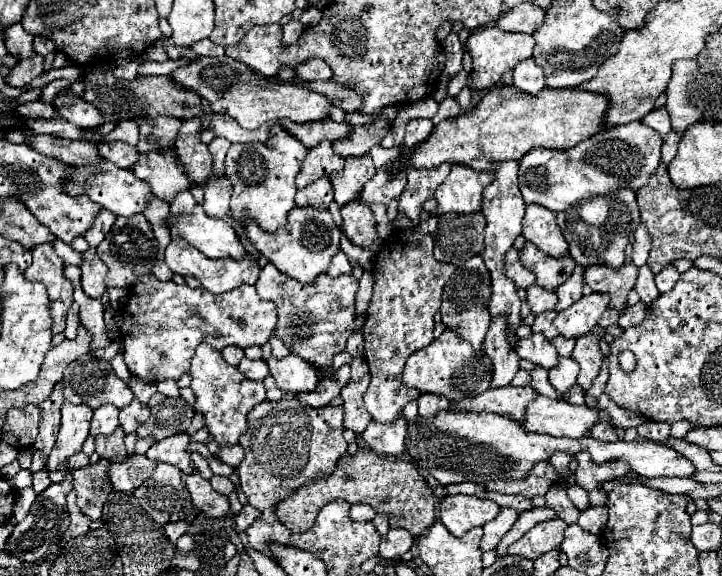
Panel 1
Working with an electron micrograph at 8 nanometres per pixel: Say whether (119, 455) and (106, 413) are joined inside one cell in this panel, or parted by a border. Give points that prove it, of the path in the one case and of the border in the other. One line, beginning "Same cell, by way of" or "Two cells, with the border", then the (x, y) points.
Two cells, with the border (95, 437), (100, 435), (111, 435), (118, 427), (120, 427)

